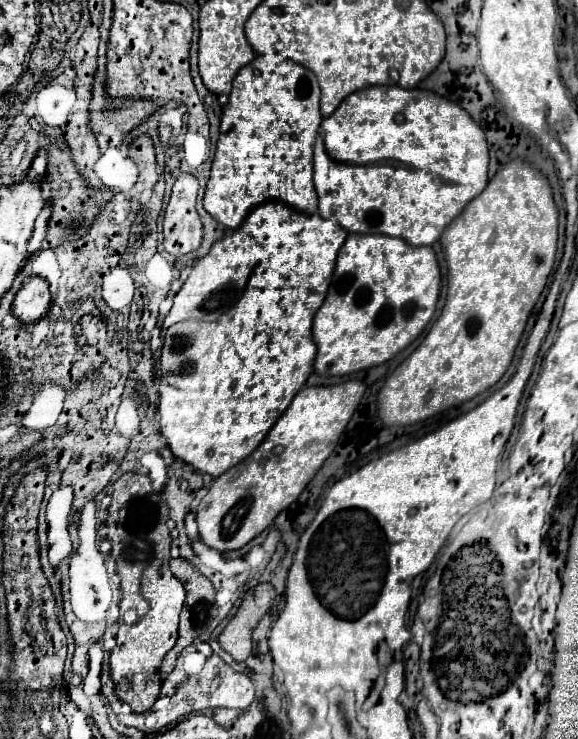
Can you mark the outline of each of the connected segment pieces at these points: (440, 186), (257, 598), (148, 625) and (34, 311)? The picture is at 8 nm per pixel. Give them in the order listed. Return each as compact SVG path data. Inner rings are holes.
M374 85L360 91L350 93L338 109L326 117L318 129L316 145L314 145L314 187L318 193L318 213L322 219L330 219L338 223L338 227L344 227L350 233L386 233L390 237L400 237L408 241L410 245L432 245L440 239L442 231L448 227L448 223L462 213L462 209L482 193L482 189L488 183L488 147L482 127L474 125L474 119L468 115L466 109L458 107L454 101L446 97L438 97L432 91L424 89L402 89L398 85Z
M260 583L250 589L238 607L236 615L228 621L218 641L226 653L234 657L234 661L248 659L252 651L252 631L262 619L262 615L270 609L276 593L270 583Z
M108 535L108 541L112 543L112 555L118 565L122 589L116 647L110 653L110 675L114 679L116 695L124 703L128 703L136 713L144 713L158 699L162 685L160 663L178 639L178 615L184 605L184 587L172 575L172 571L164 567L166 559L170 559L170 535Z
M32 275L16 293L16 299L12 305L14 315L18 319L22 319L24 323L38 321L46 313L50 299L52 299L52 295L50 295L48 281L38 275Z

